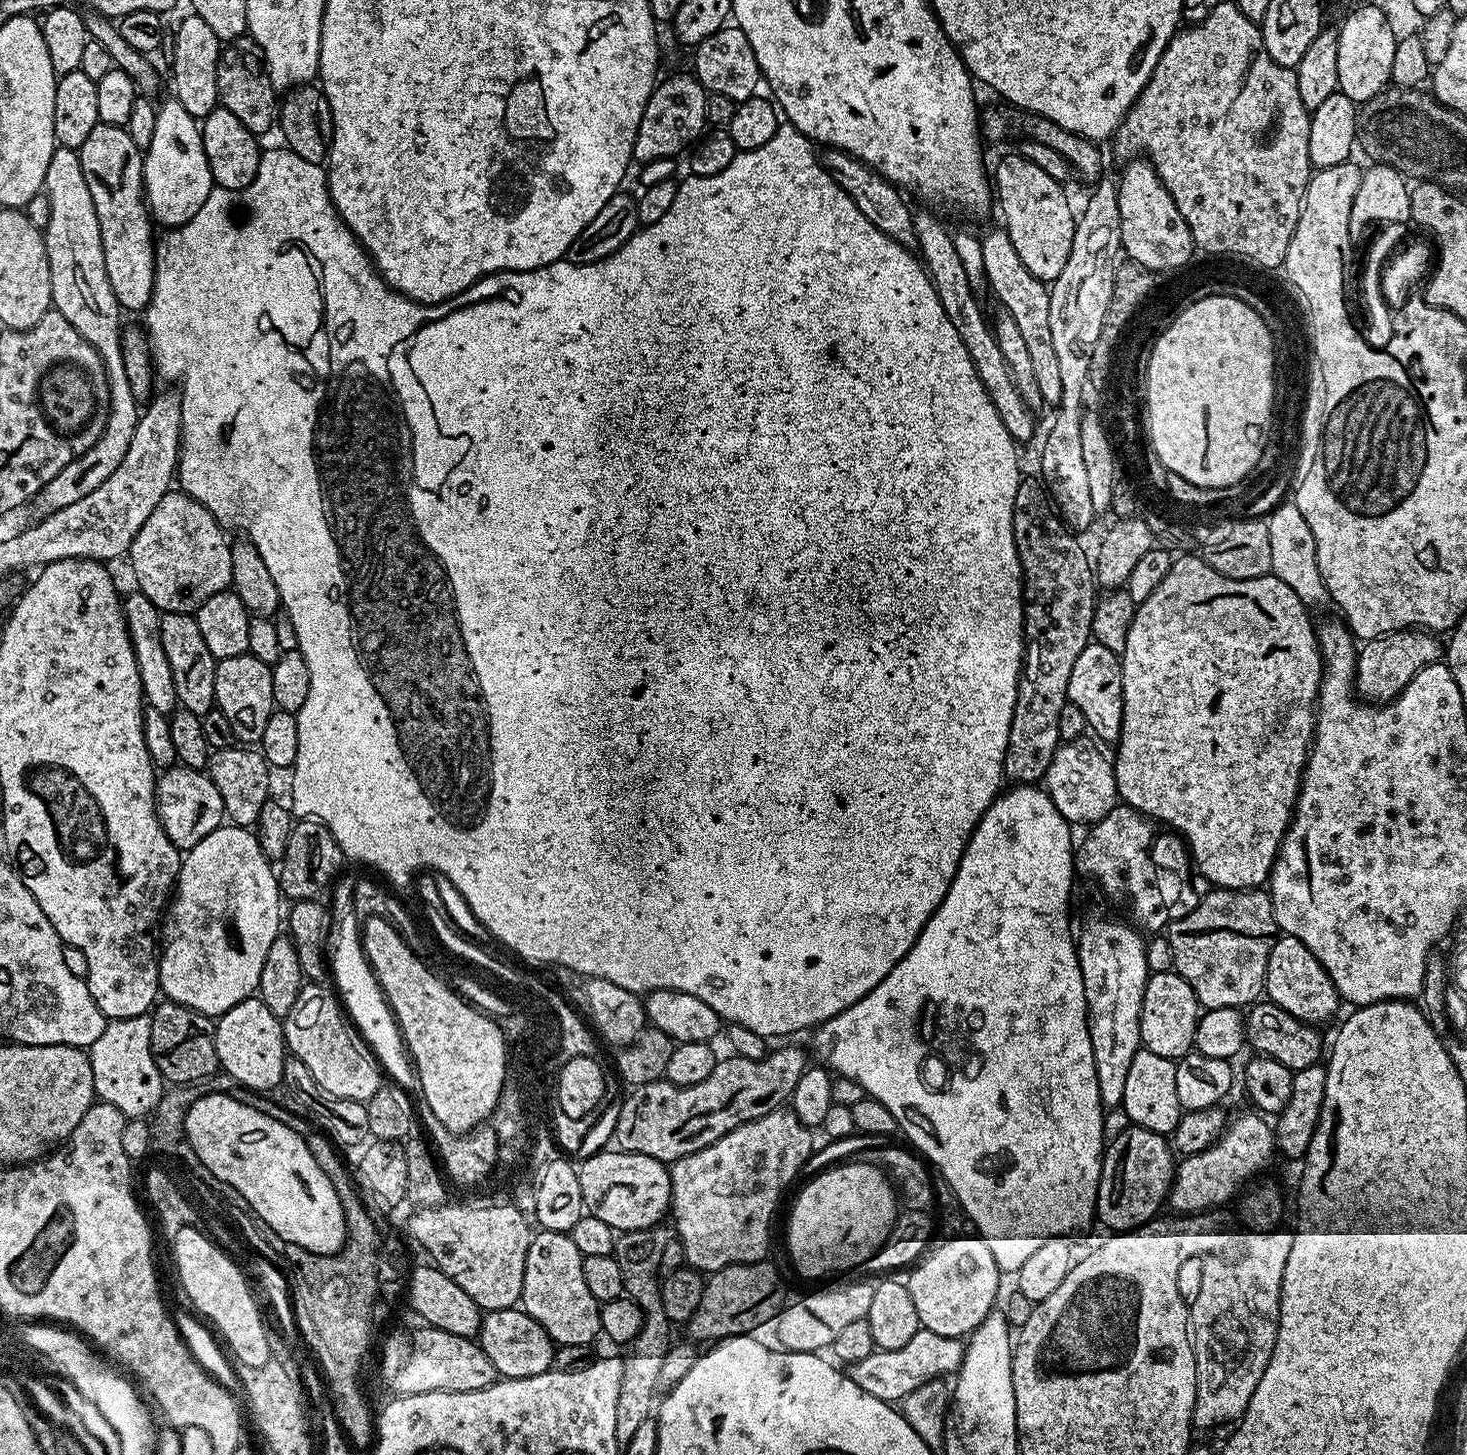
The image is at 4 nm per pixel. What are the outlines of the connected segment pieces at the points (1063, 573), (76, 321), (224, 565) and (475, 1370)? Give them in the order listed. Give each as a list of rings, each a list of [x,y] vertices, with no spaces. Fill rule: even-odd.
[[[1023,477],[1018,494],[1014,494],[1014,542],[1024,571],[1024,662],[1010,722],[1008,752],[1004,755],[1004,774],[1009,781],[1012,779],[1012,782],[1020,784],[1043,781],[1055,750],[1062,743],[1058,734],[1058,718],[1062,714],[1062,706],[1069,703],[1068,683],[1074,671],[1074,662],[1092,640],[1092,619],[1098,599],[1094,564],[1089,553],[1088,556],[1084,553],[1083,546],[1076,541],[1079,539],[1057,515],[1043,483],[1034,478]]]
[[[56,147],[54,154],[50,158],[50,166],[46,166],[46,178],[42,189],[43,195],[47,196],[50,202],[50,222],[42,229],[44,233],[44,245],[46,246],[46,258],[50,266],[50,290],[52,291],[52,308],[62,314],[62,318],[66,318],[66,322],[70,322],[70,326],[74,326],[74,330],[78,330],[78,334],[82,334],[82,338],[86,338],[86,342],[90,342],[90,346],[94,346],[94,350],[98,350],[98,354],[102,358],[102,362],[106,366],[106,378],[110,386],[110,406],[108,407],[108,421],[104,427],[104,432],[98,438],[98,442],[94,442],[94,446],[90,446],[90,450],[86,450],[74,462],[70,462],[66,466],[62,466],[62,470],[58,470],[58,474],[54,474],[54,478],[50,478],[50,482],[46,482],[30,500],[32,505],[33,519],[39,520],[56,513],[60,509],[70,506],[73,502],[85,498],[88,494],[98,490],[98,486],[102,486],[102,482],[106,482],[106,478],[110,478],[110,474],[114,474],[114,470],[118,470],[118,465],[122,463],[122,458],[126,458],[126,450],[130,446],[130,438],[134,438],[134,430],[140,421],[141,409],[136,408],[138,397],[130,390],[130,380],[126,378],[126,368],[122,362],[122,350],[120,346],[120,334],[122,331],[122,323],[120,324],[120,315],[122,309],[118,298],[114,294],[114,290],[110,286],[110,278],[106,274],[106,262],[102,254],[102,230],[98,226],[98,214],[94,210],[94,198],[90,198],[90,186],[86,186],[86,174],[82,174],[82,166],[80,165],[80,153],[74,148]]]
[[[169,490],[142,524],[128,551],[137,589],[146,594],[146,598],[149,598],[161,613],[193,613],[207,597],[227,591],[231,587],[231,543],[225,535],[227,533],[223,525],[217,522],[208,508],[184,492]]]
[[[419,1326],[412,1330],[398,1330],[384,1342],[380,1352],[380,1380],[393,1395],[412,1395],[426,1392],[466,1393],[469,1390],[485,1389],[498,1378],[496,1367],[480,1344],[471,1337],[450,1334],[441,1328]]]

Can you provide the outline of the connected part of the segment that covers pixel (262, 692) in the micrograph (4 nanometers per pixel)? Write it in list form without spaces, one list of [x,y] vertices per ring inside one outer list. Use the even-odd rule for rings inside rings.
[[[251,654],[217,660],[216,677],[214,678],[214,694],[216,707],[230,718],[236,728],[236,739],[241,745],[259,745],[262,730],[266,730],[266,722],[270,722],[274,711],[271,690],[272,669]]]

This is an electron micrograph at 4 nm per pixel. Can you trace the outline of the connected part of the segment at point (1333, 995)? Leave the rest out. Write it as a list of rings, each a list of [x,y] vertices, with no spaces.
[[[1281,935],[1274,942],[1274,950],[1270,950],[1270,958],[1266,962],[1266,978],[1264,979],[1264,996],[1271,1003],[1278,1005],[1286,1014],[1294,1014],[1304,1024],[1321,1026],[1339,1008],[1342,1001],[1334,982],[1330,982],[1330,976],[1318,958],[1298,942],[1298,938]]]

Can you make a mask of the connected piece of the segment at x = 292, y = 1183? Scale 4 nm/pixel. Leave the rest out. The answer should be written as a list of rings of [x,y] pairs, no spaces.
[[[211,1092],[194,1101],[185,1114],[182,1132],[207,1170],[240,1191],[252,1207],[255,1219],[263,1222],[269,1233],[281,1236],[283,1243],[302,1246],[315,1256],[334,1256],[344,1247],[349,1217],[345,1215],[343,1202],[339,1200],[330,1178],[307,1148],[305,1137],[227,1092]]]

